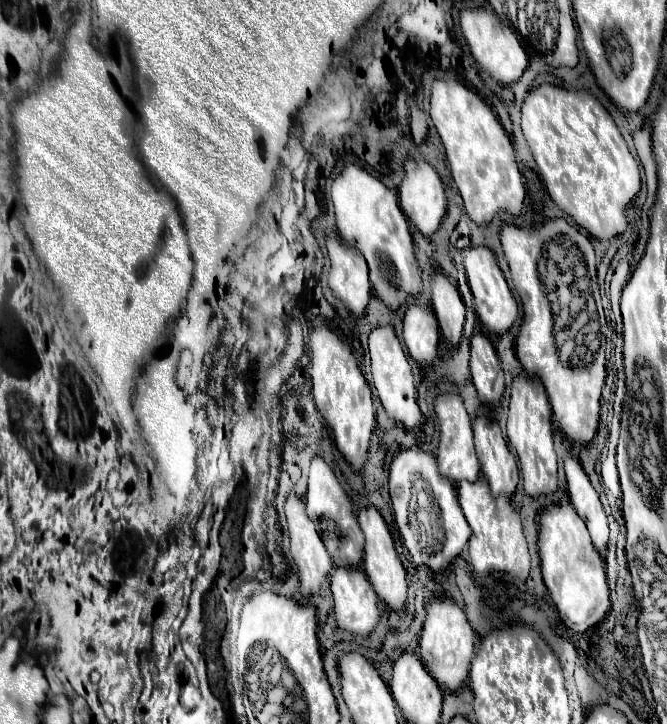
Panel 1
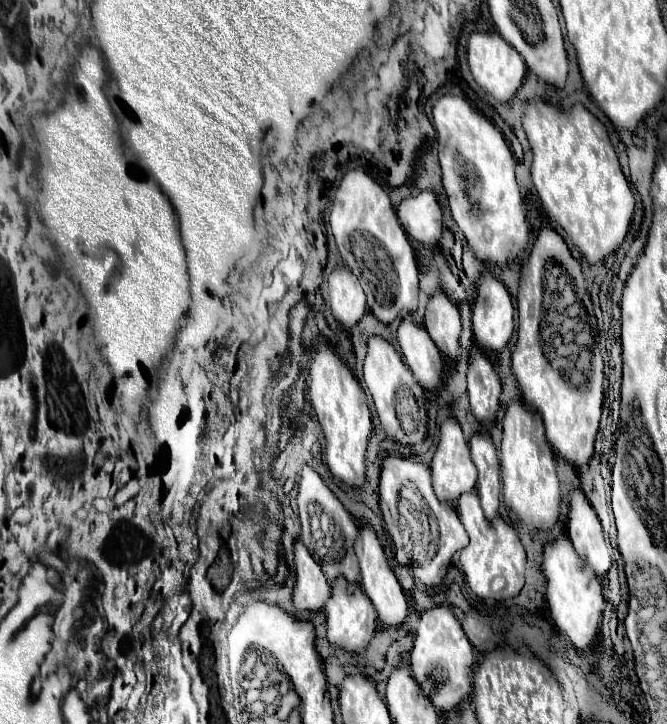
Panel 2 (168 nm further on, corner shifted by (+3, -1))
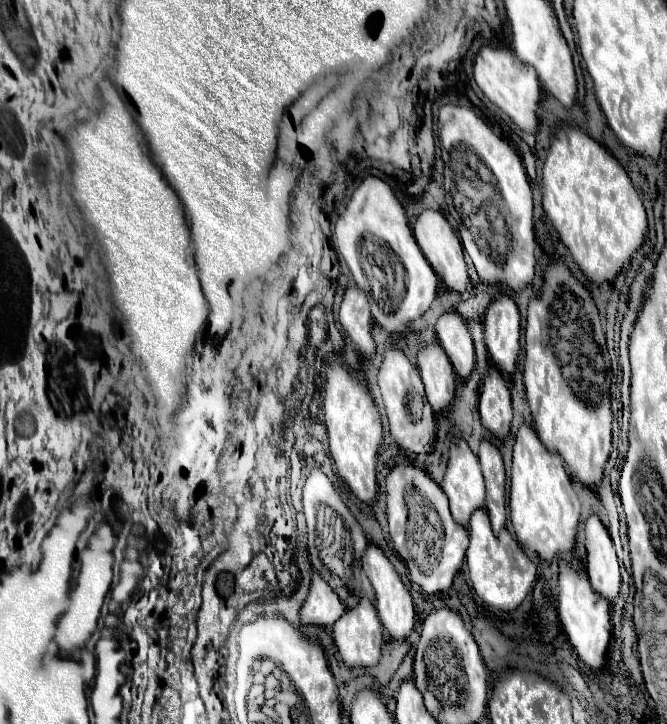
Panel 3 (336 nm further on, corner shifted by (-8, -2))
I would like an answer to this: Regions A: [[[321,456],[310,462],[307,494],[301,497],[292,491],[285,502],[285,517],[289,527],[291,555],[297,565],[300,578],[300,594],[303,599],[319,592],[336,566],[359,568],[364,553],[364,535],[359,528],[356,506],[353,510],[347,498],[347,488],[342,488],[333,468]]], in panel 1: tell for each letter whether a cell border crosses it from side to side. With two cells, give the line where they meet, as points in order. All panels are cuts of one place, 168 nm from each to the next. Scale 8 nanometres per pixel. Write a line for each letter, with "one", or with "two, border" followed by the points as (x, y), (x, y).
A: two, border (304, 497), (306, 515), (315, 526), (316, 532), (334, 563)

